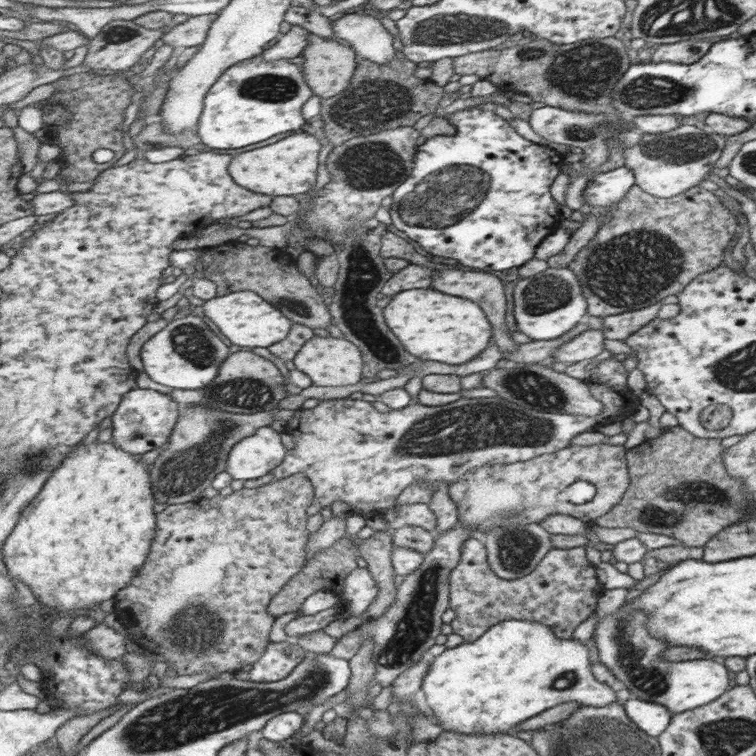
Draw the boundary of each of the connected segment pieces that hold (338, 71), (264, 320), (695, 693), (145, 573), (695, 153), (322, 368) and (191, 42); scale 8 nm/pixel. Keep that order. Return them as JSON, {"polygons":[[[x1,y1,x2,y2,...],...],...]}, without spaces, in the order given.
{"polygons":[[[307,33,307,47,302,55,307,86,321,99,347,89,358,66,357,56,349,45,311,33]],[[249,290,235,291,227,296,206,300,205,315,219,326,219,330,237,346,269,349,291,333,294,323,273,303,263,300,259,294]],[[628,590,623,604,615,612,597,618,595,622,597,625,594,625,592,634,599,664,603,664,614,678,624,683,624,688,633,692,633,696,643,698,645,702,655,702,676,713,717,700,727,690,729,684,726,667,703,659,675,664,665,664,663,660,659,660,659,652,667,644,649,636,643,623,645,611,627,605,643,594,644,590]],[[296,474,286,479,276,479,275,481,263,485,259,489,242,488,233,491,227,496,216,495,213,498,194,499,189,502,177,502,168,505,165,510,158,515,158,529,151,552,147,561,143,565,143,570,135,576,135,582,121,590,115,598,115,614,122,624,127,626,131,634,135,634,135,642,146,651,159,653,167,658,170,667,170,675,190,675,198,672,208,671,213,673,213,678,217,678,221,672,235,672,241,670,245,664,252,666,263,657,263,653,271,643,269,632,271,626,275,624,275,616,267,612,267,607,271,604,271,599,279,595,295,575,302,572,307,566,307,474]],[[709,113,704,124,702,128,679,124,665,134,641,134,641,140,635,146,623,150,623,165,634,171,634,184,646,194,655,196,656,200,665,200,697,187,715,168,715,161,727,142,727,136,739,134,750,126,750,122,743,118,716,113]],[[313,336,310,340,307,340,307,344,303,346,303,349,298,354,299,356,293,360,296,369,307,374,311,384,314,386,347,386,363,380,362,354,353,343,346,342,344,339,331,338,330,336,327,338]],[[212,14,189,17,183,23,172,25,172,29,164,34,162,40,165,45,171,45,173,48,202,45,207,40,215,20,217,16]]]}

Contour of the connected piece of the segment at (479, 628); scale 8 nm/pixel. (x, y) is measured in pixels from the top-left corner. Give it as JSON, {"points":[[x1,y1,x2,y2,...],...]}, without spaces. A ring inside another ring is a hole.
{"points":[[477,536,464,540,459,560,448,576,448,608,455,614,449,623,452,633,471,642,495,623,529,619,547,625,561,639,571,639,573,628,585,618,590,618,595,598,604,590,595,578,595,568,585,560,583,549,552,548,529,574,507,580,490,570,485,544]]}

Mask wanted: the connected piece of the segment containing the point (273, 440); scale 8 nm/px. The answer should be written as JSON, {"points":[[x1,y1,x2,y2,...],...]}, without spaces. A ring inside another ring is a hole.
{"points":[[263,426,234,447,225,472,235,480,259,480,281,465,287,452,281,433,273,430,273,426]]}

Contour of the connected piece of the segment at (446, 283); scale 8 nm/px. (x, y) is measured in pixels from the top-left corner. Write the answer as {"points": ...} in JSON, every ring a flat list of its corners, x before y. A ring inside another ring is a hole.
{"points":[[441,270,441,272,433,274,429,288,443,290,445,294,459,296,459,298,471,298,471,302,479,302,479,306,483,306,483,310,487,310,487,318,491,318,491,326,494,327,494,348,498,348,501,353,516,350,515,344,509,342,510,332,505,327,507,302,505,302,503,286,501,286,501,282,493,274,471,272,471,270,467,270,467,272,461,272,461,270]]}

